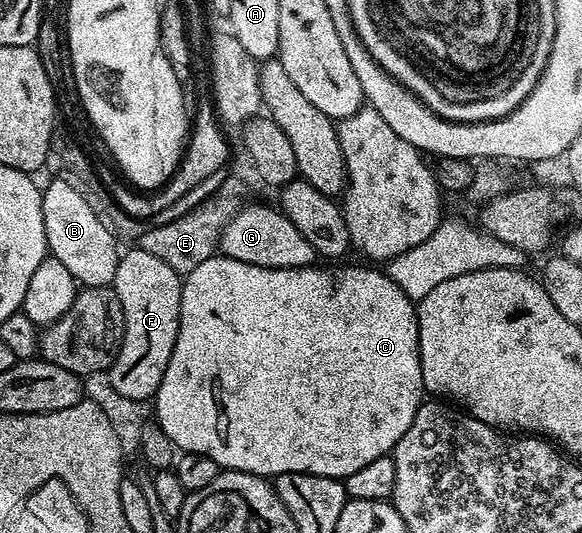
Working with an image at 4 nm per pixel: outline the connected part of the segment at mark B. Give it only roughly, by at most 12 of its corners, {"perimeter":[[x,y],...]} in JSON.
{"perimeter":[[54,177],[41,195],[48,253],[82,287],[112,286],[118,239]]}

